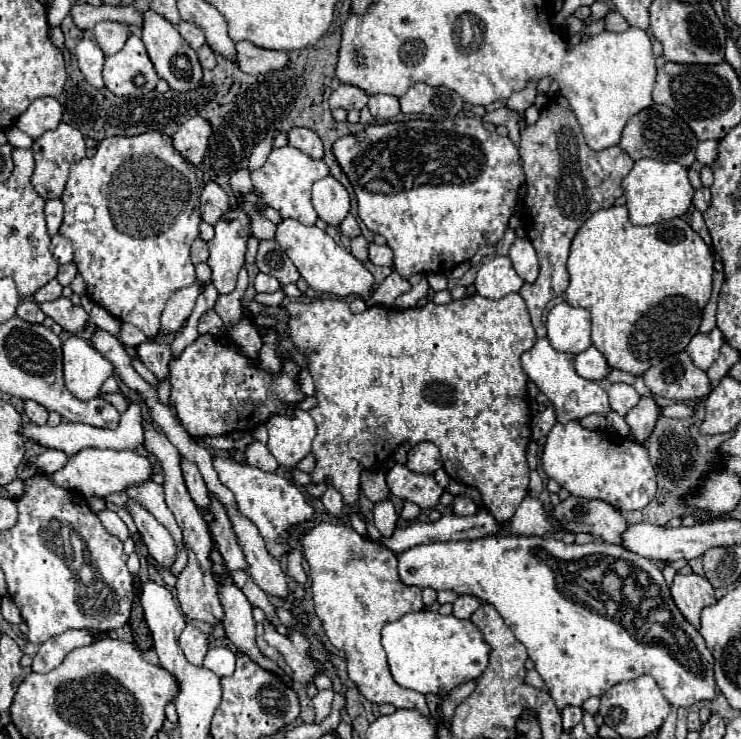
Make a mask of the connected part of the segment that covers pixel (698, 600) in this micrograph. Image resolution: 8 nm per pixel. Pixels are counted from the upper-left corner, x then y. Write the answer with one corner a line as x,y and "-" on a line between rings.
678,574
674,578
670,592
672,592
674,604
694,628
700,628
702,608
716,604
712,584
704,576
698,576
698,574
688,574
688,576

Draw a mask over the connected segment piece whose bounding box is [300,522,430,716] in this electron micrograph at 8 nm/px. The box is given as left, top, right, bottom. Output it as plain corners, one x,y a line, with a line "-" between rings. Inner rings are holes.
330,522
314,524
300,534
300,546
310,566
316,614
320,616
330,642
346,654
348,676
358,686
360,694
374,704
392,704
398,710
408,708
430,716
424,694
406,690
394,682
386,652
380,644
380,630
384,624
424,608
422,588
400,582
396,554
362,538
350,526

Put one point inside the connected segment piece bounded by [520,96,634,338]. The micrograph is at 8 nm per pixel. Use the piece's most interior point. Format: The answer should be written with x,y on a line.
567,182

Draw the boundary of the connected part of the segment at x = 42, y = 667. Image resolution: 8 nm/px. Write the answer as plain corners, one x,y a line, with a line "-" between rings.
68,630
56,638
50,638
48,642
44,642
40,646
38,654
34,656
32,670
34,672
54,670
70,650
92,644
92,638
94,638
94,634
90,634
88,630

